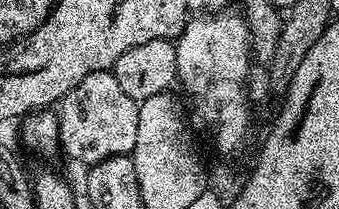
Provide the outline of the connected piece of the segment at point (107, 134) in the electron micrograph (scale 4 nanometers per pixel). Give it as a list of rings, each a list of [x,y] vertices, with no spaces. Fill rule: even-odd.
[[[93,71],[93,75],[85,75],[85,79],[69,90],[57,105],[62,152],[80,161],[83,167],[96,165],[110,157],[130,154],[137,143],[139,107],[140,102],[125,95],[114,72]]]

